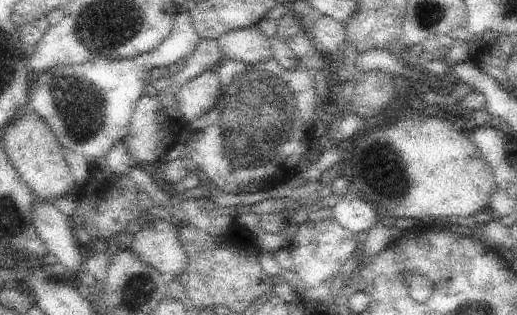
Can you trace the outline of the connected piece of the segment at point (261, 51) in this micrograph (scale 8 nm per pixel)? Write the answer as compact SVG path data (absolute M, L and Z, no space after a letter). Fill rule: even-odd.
M260 27L234 29L224 33L218 40L224 58L246 64L258 64L268 57L275 57L270 45L270 36Z

